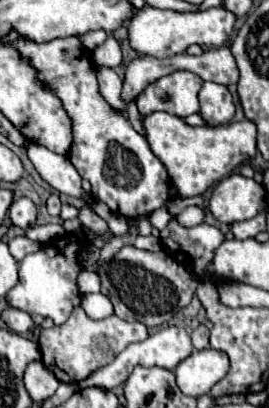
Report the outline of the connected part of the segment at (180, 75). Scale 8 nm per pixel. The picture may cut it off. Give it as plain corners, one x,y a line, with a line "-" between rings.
174,71
146,87
146,91
136,99
138,111
142,115
166,111
182,119
198,113
198,91
202,83
204,81
190,71

